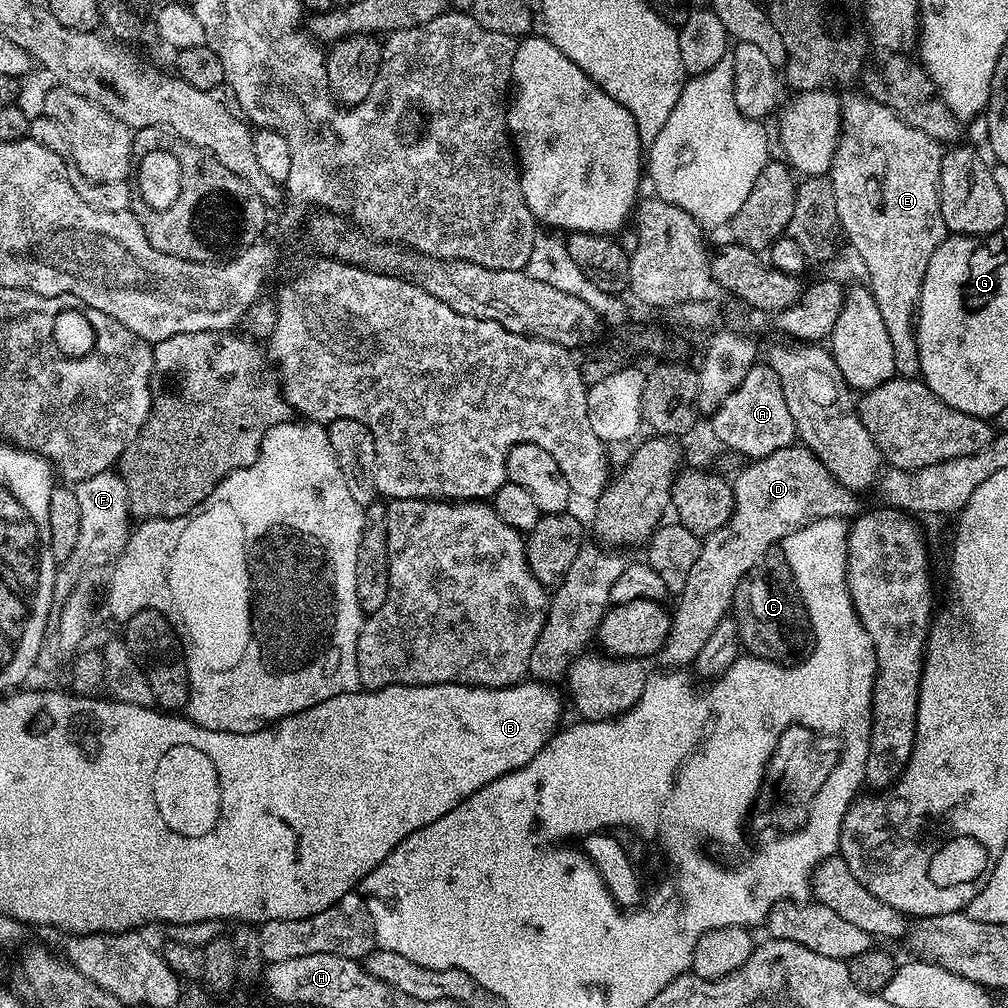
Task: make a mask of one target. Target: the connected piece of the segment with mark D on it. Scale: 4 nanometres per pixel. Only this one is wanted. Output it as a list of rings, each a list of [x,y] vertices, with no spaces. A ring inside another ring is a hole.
[[[782,446],[777,452],[764,454],[761,460],[744,468],[737,474],[732,484],[734,494],[734,510],[728,519],[728,524],[713,532],[701,543],[698,562],[694,562],[694,570],[690,570],[690,579],[686,586],[678,593],[680,600],[674,607],[672,626],[662,650],[658,654],[663,667],[668,670],[684,670],[695,665],[698,658],[698,650],[706,646],[706,638],[718,622],[722,622],[724,616],[729,615],[732,607],[732,599],[738,590],[738,582],[751,568],[760,563],[769,555],[768,552],[776,543],[787,541],[790,533],[796,528],[806,526],[815,520],[822,518],[852,518],[861,511],[857,497],[849,490],[840,485],[838,481],[826,470],[826,466],[812,451],[803,446]]]

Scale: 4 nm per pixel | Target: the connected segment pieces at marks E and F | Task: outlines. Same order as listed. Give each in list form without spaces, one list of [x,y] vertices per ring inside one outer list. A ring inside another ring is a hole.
[[[867,94],[859,95],[848,97],[845,95],[843,97],[840,106],[840,141],[832,159],[830,179],[834,186],[834,206],[840,223],[839,231],[842,233],[843,239],[844,236],[848,239],[848,244],[856,251],[857,258],[864,263],[864,272],[868,275],[867,287],[870,289],[874,302],[878,306],[878,314],[882,314],[882,322],[886,326],[886,334],[890,334],[890,346],[894,346],[896,375],[916,378],[920,376],[916,325],[920,315],[922,282],[926,278],[926,266],[930,266],[930,257],[934,254],[934,250],[938,250],[940,243],[949,235],[946,222],[942,218],[942,206],[940,205],[940,157],[942,148],[937,141],[931,140],[926,134],[922,134],[922,130],[918,130],[914,126],[907,124],[902,118],[898,118],[898,114],[894,114],[894,110],[890,110],[890,106],[870,98]]]
[[[109,470],[96,474],[93,478],[84,479],[74,487],[82,513],[78,546],[74,546],[74,554],[70,554],[70,558],[66,558],[66,562],[56,569],[52,606],[59,606],[65,601],[72,589],[73,581],[84,578],[88,572],[87,568],[100,568],[103,565],[106,568],[114,564],[125,549],[132,529],[126,486],[119,473]]]

